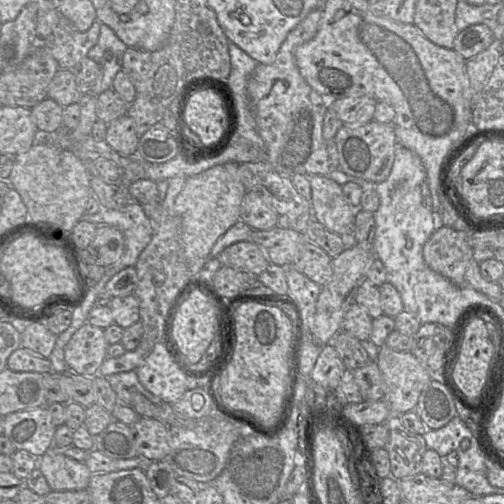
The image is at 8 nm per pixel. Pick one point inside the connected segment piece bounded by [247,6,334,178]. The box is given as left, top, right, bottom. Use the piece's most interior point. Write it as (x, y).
(289, 113)

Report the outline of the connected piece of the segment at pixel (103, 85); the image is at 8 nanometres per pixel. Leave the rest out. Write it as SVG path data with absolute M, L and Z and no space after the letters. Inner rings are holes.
M101 24L98 41L88 52L88 57L101 67L99 79L92 90L95 96L112 88L116 74L122 70L123 55L127 48L110 27Z

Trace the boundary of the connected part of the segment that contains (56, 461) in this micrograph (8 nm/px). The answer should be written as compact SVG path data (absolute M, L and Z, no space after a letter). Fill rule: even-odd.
M52 448L37 461L37 467L51 491L87 490L92 474L84 462L67 457Z

